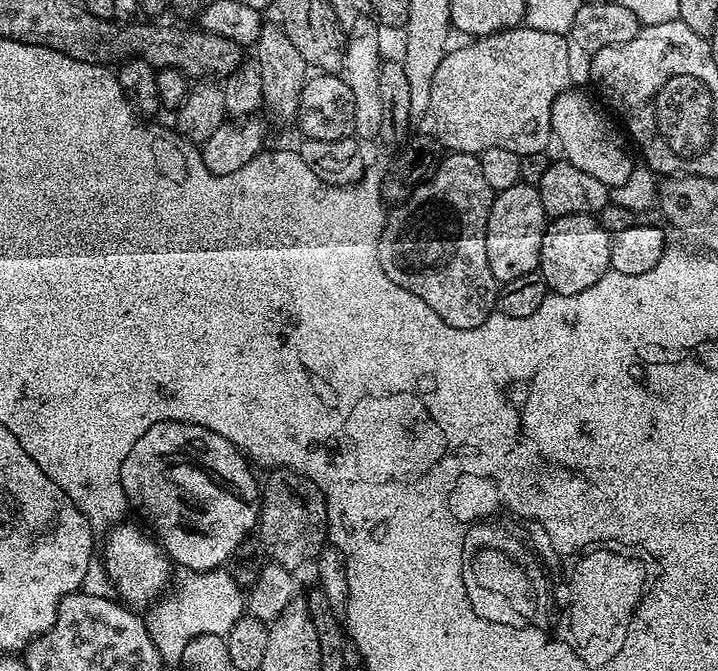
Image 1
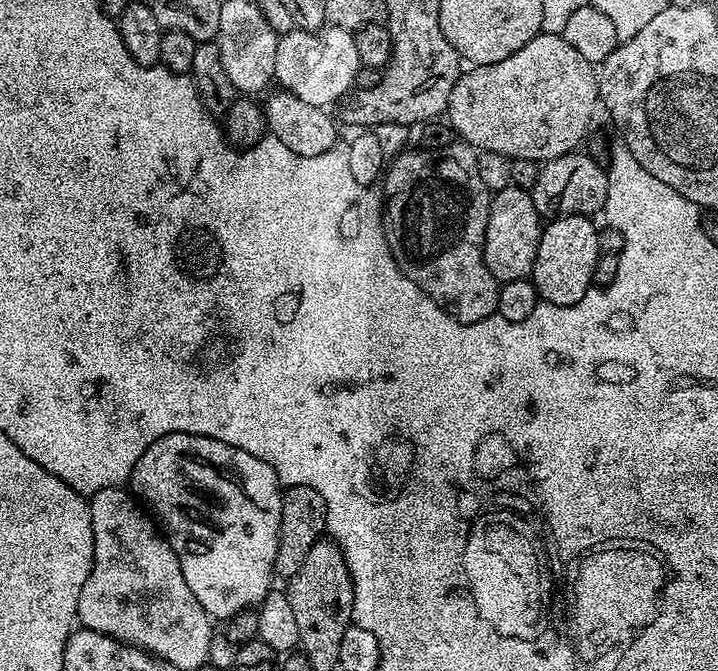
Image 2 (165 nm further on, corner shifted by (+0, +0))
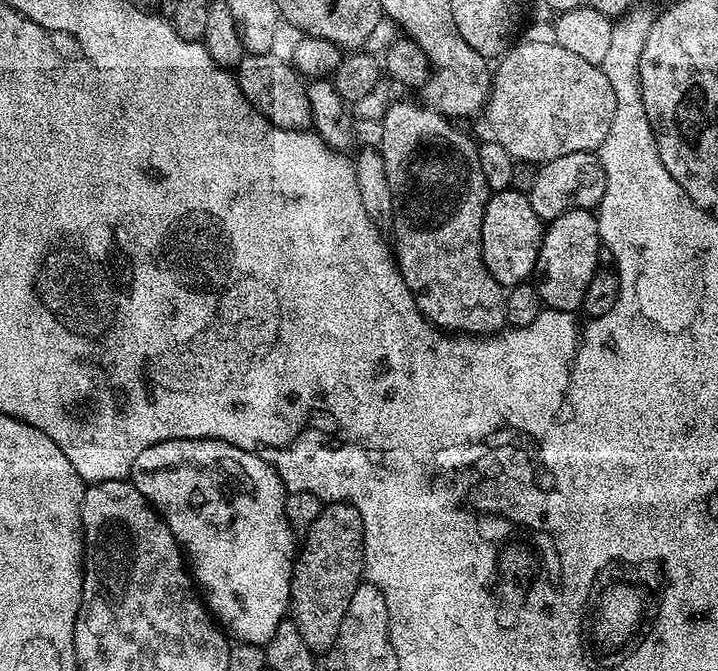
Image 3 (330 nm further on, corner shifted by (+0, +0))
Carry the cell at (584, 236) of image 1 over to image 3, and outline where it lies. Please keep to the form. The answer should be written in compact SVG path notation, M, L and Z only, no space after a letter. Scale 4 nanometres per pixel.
M575 208L547 221L534 273L534 287L541 305L553 312L575 313L581 307L587 283L598 269L600 251L600 232L596 228L595 215L589 209Z

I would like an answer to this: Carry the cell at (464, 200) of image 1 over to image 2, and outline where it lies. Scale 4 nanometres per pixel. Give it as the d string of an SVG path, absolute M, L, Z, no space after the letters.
M457 142L437 148L432 151L408 150L412 152L400 152L396 157L391 157L386 171L382 176L382 185L384 184L384 196L382 192L382 219L384 222L384 237L392 251L392 257L396 259L396 264L400 271L405 272L422 291L430 297L434 303L443 308L449 316L460 321L461 324L473 324L479 320L484 320L487 316L497 315L498 294L500 293L500 284L492 275L484 261L484 239L486 238L486 226L488 225L488 215L492 205L492 196L485 184L482 183L482 177L478 175L478 152L471 144Z

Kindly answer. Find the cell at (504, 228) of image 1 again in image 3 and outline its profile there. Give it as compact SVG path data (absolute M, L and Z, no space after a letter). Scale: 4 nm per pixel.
M509 190L489 195L488 204L484 208L482 230L480 231L480 253L489 274L496 279L501 289L515 288L517 284L525 283L536 271L536 259L540 253L540 238L542 221L536 217L527 195L523 192Z

